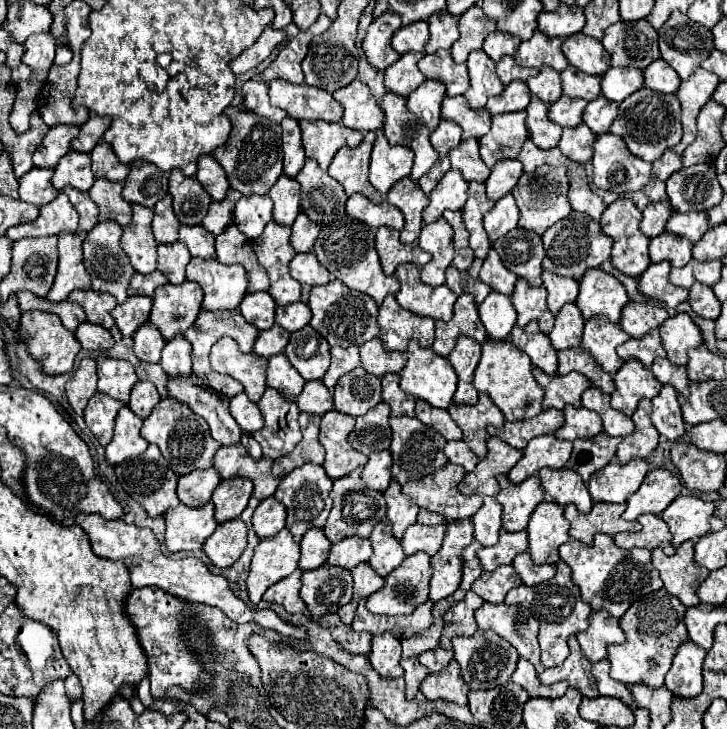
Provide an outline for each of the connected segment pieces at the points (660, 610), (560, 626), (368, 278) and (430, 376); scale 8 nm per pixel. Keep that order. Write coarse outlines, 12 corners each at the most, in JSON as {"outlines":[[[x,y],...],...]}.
{"outlines":[[[664,589],[620,619],[610,677],[664,687],[688,639],[686,607]],[[570,567],[534,587],[520,585],[506,605],[520,603],[540,621],[542,665],[570,653],[568,637],[586,631],[590,605]],[[350,217],[322,227],[318,261],[382,305],[398,293],[374,249],[376,231]],[[410,341],[404,393],[448,409],[456,373],[448,359]]]}

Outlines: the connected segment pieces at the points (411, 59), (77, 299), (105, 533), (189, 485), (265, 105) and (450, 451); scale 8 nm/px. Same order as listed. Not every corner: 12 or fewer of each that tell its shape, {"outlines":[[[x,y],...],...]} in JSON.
{"outlines":[[[404,53],[384,71],[386,91],[408,97],[426,77],[424,53]],[[74,291],[90,323],[112,329],[116,299],[108,293]],[[86,515],[92,551],[120,559],[132,587],[214,605],[284,637],[304,627],[250,609],[200,559],[162,555],[150,529]],[[214,467],[178,479],[178,499],[188,507],[210,501],[220,483]],[[248,81],[242,87],[244,107],[274,123],[286,111],[270,105],[268,85]],[[448,441],[444,455],[450,463],[474,471],[478,457],[464,441]]]}

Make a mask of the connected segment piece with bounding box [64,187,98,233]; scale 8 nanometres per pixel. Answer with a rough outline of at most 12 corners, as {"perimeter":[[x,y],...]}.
{"perimeter":[[66,187],[80,215],[78,229],[88,233],[98,223],[98,207],[88,193]]}

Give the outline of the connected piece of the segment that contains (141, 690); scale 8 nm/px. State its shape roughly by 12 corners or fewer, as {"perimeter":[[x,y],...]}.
{"perimeter":[[144,678],[136,688],[137,696],[146,708],[154,698],[150,682]]}

